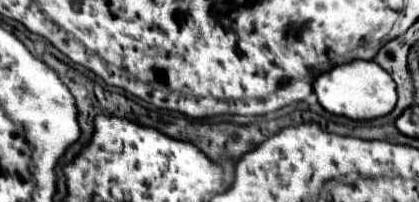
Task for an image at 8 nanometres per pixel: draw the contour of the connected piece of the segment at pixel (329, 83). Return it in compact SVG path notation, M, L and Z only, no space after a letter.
M364 59L342 63L322 73L314 81L314 93L318 97L318 103L326 111L334 115L344 115L354 121L370 121L388 115L396 105L396 83L390 73L386 73L378 63Z

